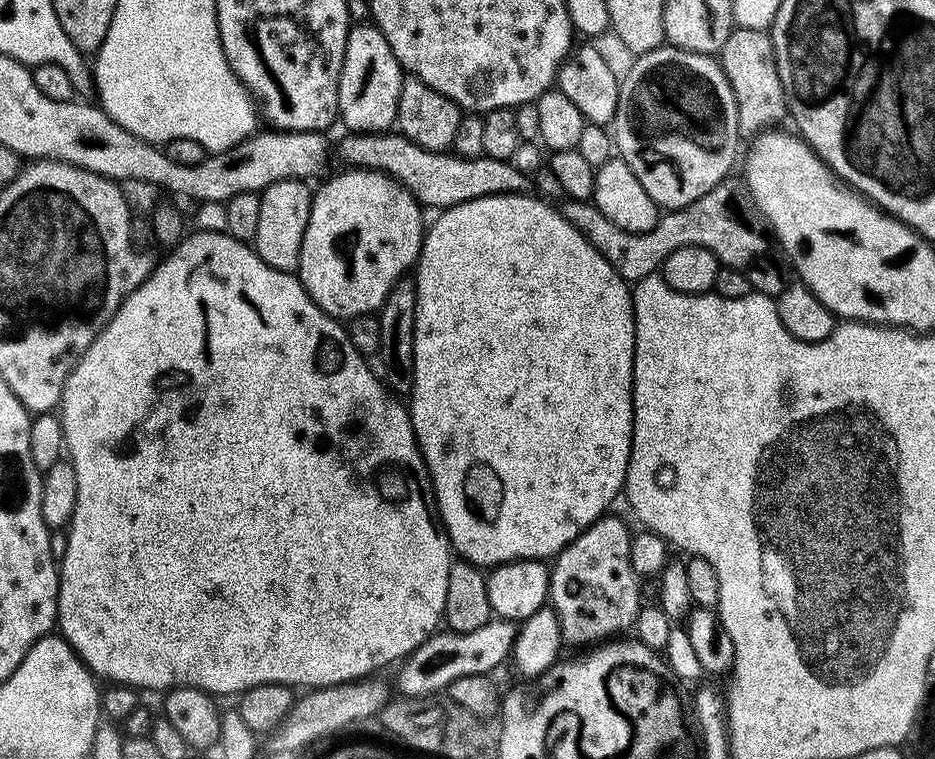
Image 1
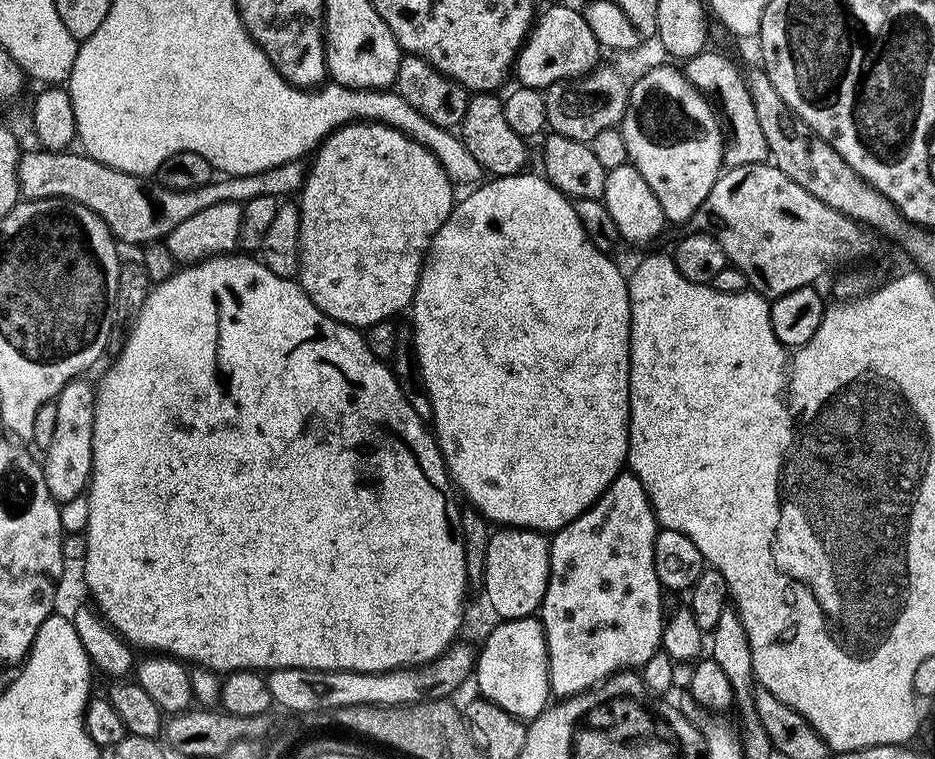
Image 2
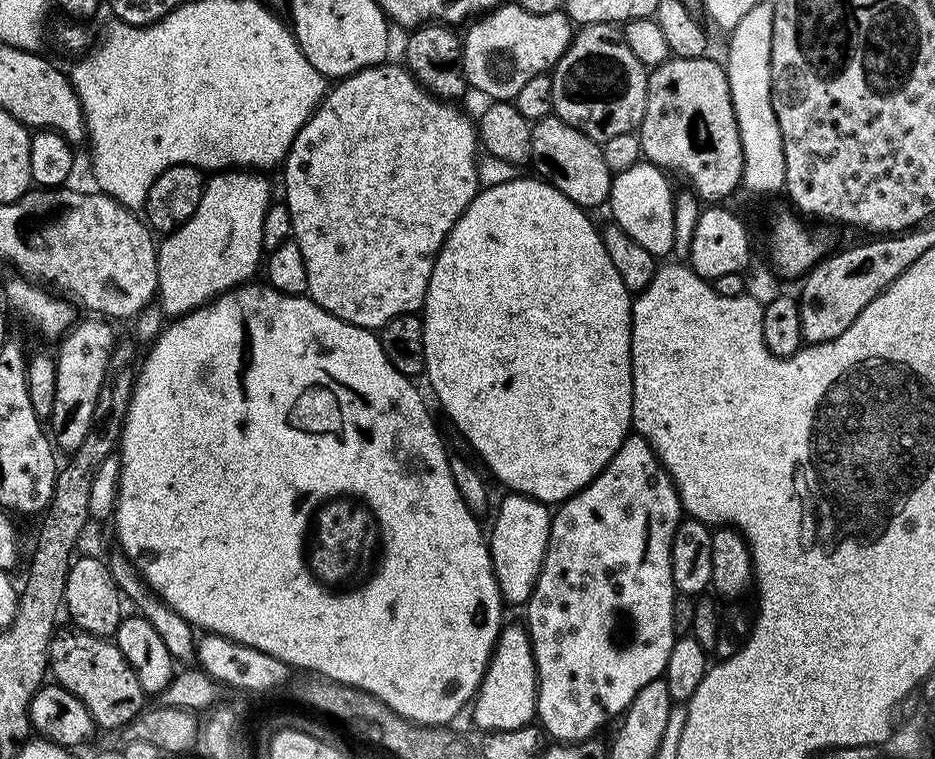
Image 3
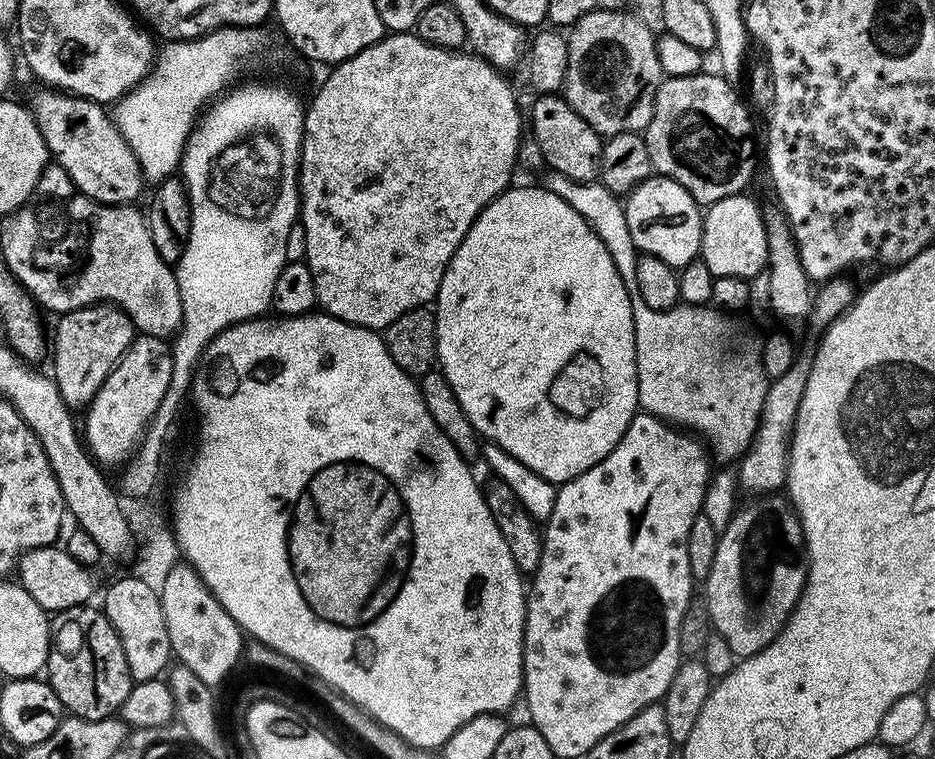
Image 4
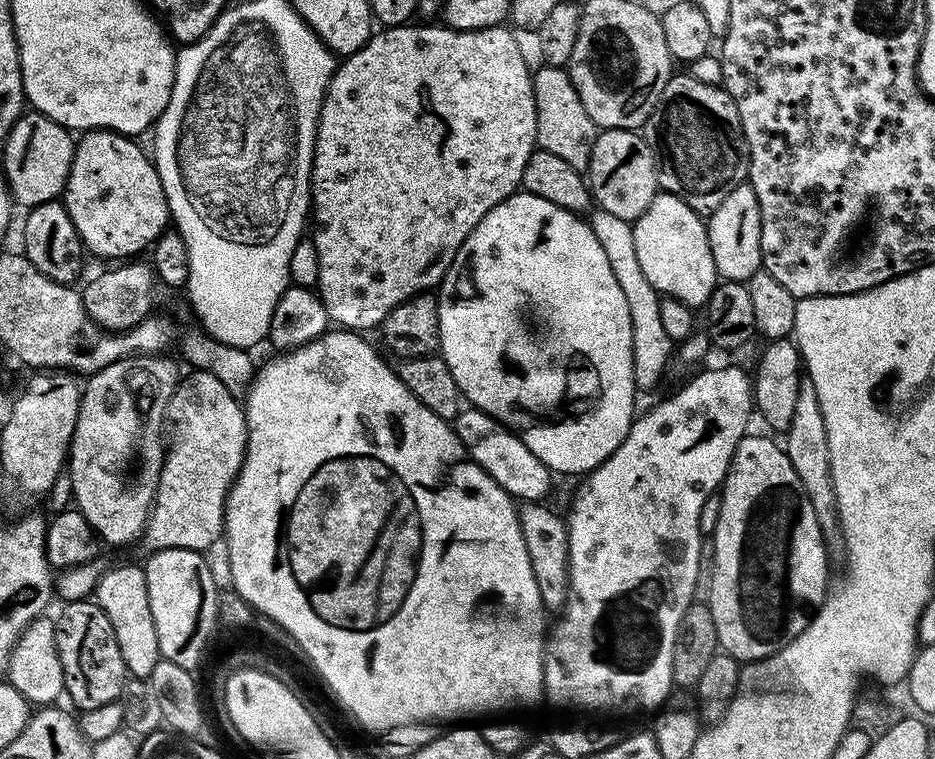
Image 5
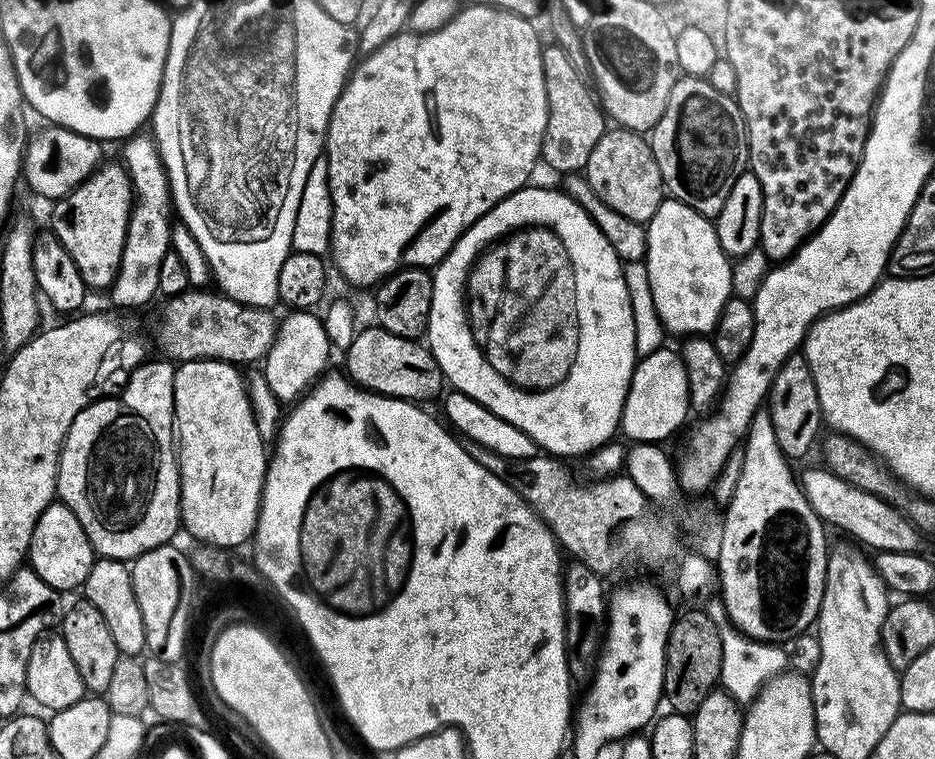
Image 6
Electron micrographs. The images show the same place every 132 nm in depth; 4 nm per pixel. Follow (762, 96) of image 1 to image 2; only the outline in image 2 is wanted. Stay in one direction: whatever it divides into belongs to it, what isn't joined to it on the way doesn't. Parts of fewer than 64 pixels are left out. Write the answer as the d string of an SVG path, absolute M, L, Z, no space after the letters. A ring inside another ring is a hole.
M705 50L697 56L691 56L683 65L682 71L695 88L699 88L701 92L718 101L719 111L730 133L724 146L724 164L728 168L763 164L769 159L768 147L766 138L762 135L762 126L758 126L758 113L754 110L754 98L748 89L745 73L742 68L740 72L739 66L730 57L712 51ZM718 99L720 99L720 104Z

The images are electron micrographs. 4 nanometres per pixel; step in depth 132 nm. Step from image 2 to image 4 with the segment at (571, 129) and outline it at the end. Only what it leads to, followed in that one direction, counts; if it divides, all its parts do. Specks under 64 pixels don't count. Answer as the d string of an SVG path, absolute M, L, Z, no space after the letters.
M598 9L587 13L573 24L567 33L568 61L562 95L584 121L602 138L626 134L643 133L654 114L654 98L660 88L664 70L659 65L656 52L657 37L653 29L639 15L617 9Z

